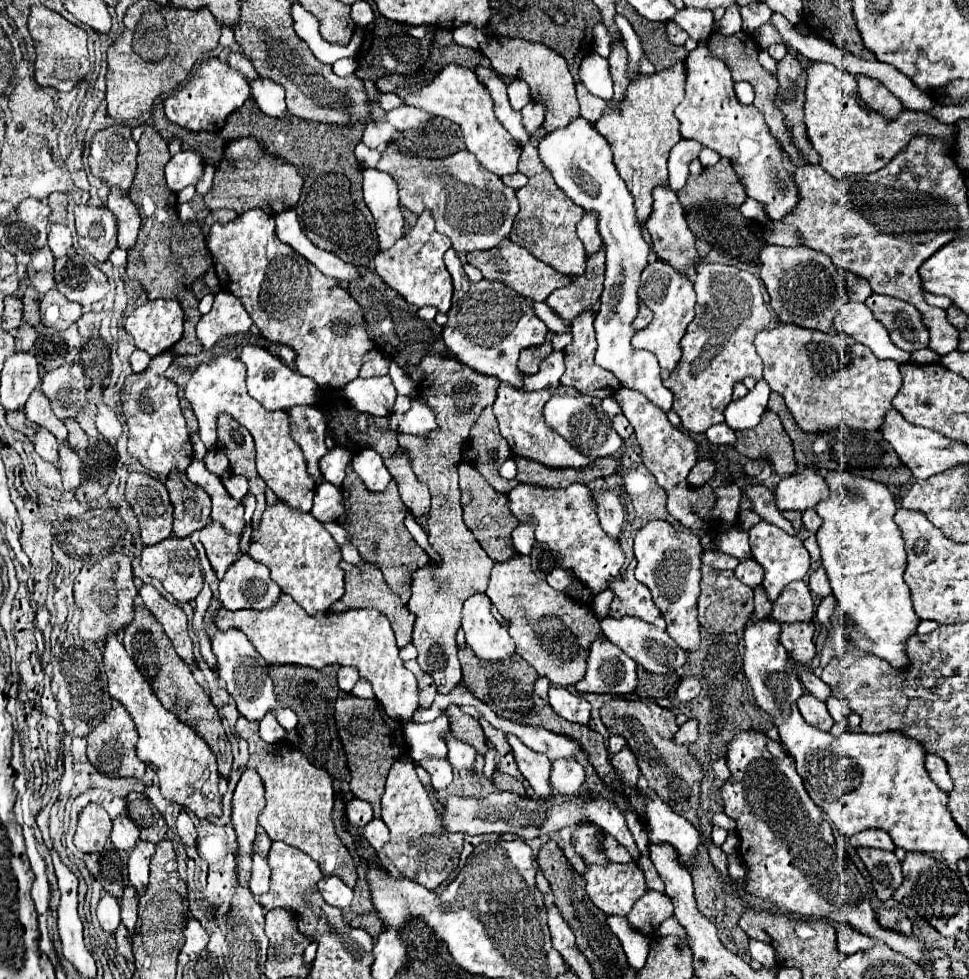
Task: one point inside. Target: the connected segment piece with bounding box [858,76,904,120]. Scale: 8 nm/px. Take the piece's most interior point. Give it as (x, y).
(876, 96)

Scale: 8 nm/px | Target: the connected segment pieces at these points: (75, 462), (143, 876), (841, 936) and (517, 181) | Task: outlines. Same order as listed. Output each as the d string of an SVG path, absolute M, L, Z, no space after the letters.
M66 442L60 444L58 470L62 474L66 490L74 490L74 488L80 486L80 482L82 482L82 460L78 458L78 454Z
M138 840L138 846L134 846L134 850L130 852L130 858L128 858L128 878L140 896L144 894L144 890L148 886L148 872L150 872L148 864L150 864L152 854L154 854L154 844Z
M834 922L834 926L836 926L836 930L838 930L838 950L840 950L840 954L844 954L844 956L850 956L850 954L854 954L854 952L858 952L858 950L868 950L870 946L874 946L876 944L876 940L874 938L870 938L870 936L864 936L862 932L858 932L858 930L854 930L850 924L842 924L842 922Z
M516 172L516 174L510 174L510 176L504 176L504 178L502 178L502 182L504 182L506 186L510 186L510 188L514 188L514 190L520 190L522 186L526 186L526 182L528 182L528 178L526 178L524 174L520 174L520 172Z

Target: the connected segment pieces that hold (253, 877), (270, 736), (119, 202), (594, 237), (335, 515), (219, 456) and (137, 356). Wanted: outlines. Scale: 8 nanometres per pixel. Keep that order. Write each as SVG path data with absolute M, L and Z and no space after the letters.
M260 854L252 856L252 872L250 872L250 892L258 898L264 894L270 886L270 868L266 864L266 858Z
M270 712L270 714L266 714L266 716L264 716L264 720L260 722L260 736L262 736L262 738L264 738L264 742L268 742L268 744L284 740L286 732L284 732L284 728L276 722L276 718L274 718L274 714L272 714L272 712Z
M110 188L106 208L112 210L118 220L118 246L124 250L130 250L140 230L138 208L128 198L128 194L122 194L118 188Z
M584 214L584 218L578 222L578 238L584 244L586 256L598 252L602 248L602 238L596 232L596 216L594 214Z
M324 482L316 488L312 514L318 522L336 522L344 514L344 500L336 486Z
M208 450L206 458L204 458L204 464L208 466L210 472L214 472L216 476L222 476L228 470L230 462L228 462L224 452L220 452L220 450Z
M136 350L132 356L130 356L130 364L134 368L134 372L142 372L148 364L150 364L150 356L142 350Z

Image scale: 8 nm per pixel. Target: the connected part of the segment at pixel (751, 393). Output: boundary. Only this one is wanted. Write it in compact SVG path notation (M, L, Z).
M762 378L756 382L756 386L752 390L748 390L746 396L732 400L726 410L726 424L732 430L746 430L746 428L754 428L760 422L762 412L766 410L768 404L768 396L770 396L770 386L768 382Z

